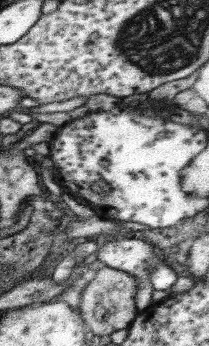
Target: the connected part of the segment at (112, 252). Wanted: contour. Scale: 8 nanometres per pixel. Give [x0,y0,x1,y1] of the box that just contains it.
[96,237,160,312]

